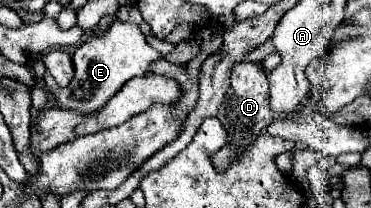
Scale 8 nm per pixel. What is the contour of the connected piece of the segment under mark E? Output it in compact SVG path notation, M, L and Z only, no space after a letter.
M114 21L110 29L98 37L86 39L74 53L74 77L66 87L60 87L48 73L44 75L44 81L48 85L50 97L58 103L60 109L72 109L82 115L94 115L110 97L114 97L120 87L130 81L136 75L144 75L150 63L162 59L162 53L150 47L140 31L138 25L132 23L120 23Z

